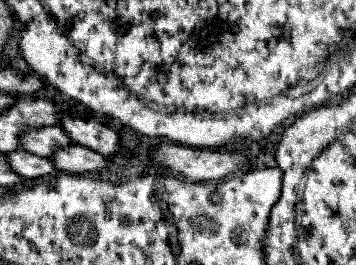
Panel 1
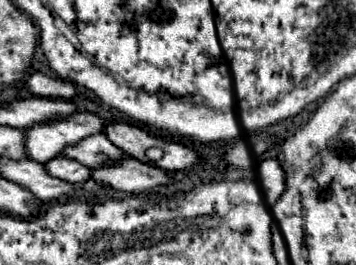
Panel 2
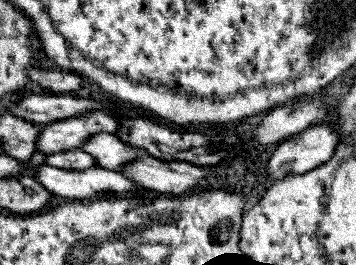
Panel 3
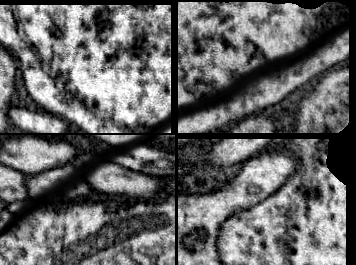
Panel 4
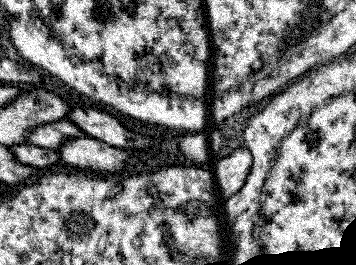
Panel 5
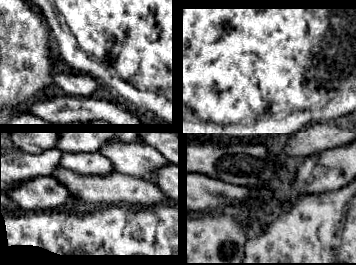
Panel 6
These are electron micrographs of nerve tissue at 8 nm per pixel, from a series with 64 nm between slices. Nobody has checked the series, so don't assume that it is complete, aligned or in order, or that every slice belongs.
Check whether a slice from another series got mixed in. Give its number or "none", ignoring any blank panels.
none

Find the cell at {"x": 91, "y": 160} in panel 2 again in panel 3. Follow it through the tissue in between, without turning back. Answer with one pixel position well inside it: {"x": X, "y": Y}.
{"x": 110, "y": 151}

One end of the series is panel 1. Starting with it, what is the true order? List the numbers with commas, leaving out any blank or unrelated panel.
1, 5, 2, 4, 3, 6

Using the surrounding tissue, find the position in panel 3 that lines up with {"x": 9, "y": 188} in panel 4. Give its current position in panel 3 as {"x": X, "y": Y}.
{"x": 10, "y": 140}

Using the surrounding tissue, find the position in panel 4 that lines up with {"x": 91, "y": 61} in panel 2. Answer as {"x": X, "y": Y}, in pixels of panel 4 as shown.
{"x": 69, "y": 93}

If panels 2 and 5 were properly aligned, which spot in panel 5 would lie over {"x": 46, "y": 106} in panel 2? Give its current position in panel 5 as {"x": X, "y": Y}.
{"x": 22, "y": 93}

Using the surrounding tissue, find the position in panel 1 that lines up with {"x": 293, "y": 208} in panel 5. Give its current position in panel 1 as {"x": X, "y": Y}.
{"x": 329, "y": 222}

